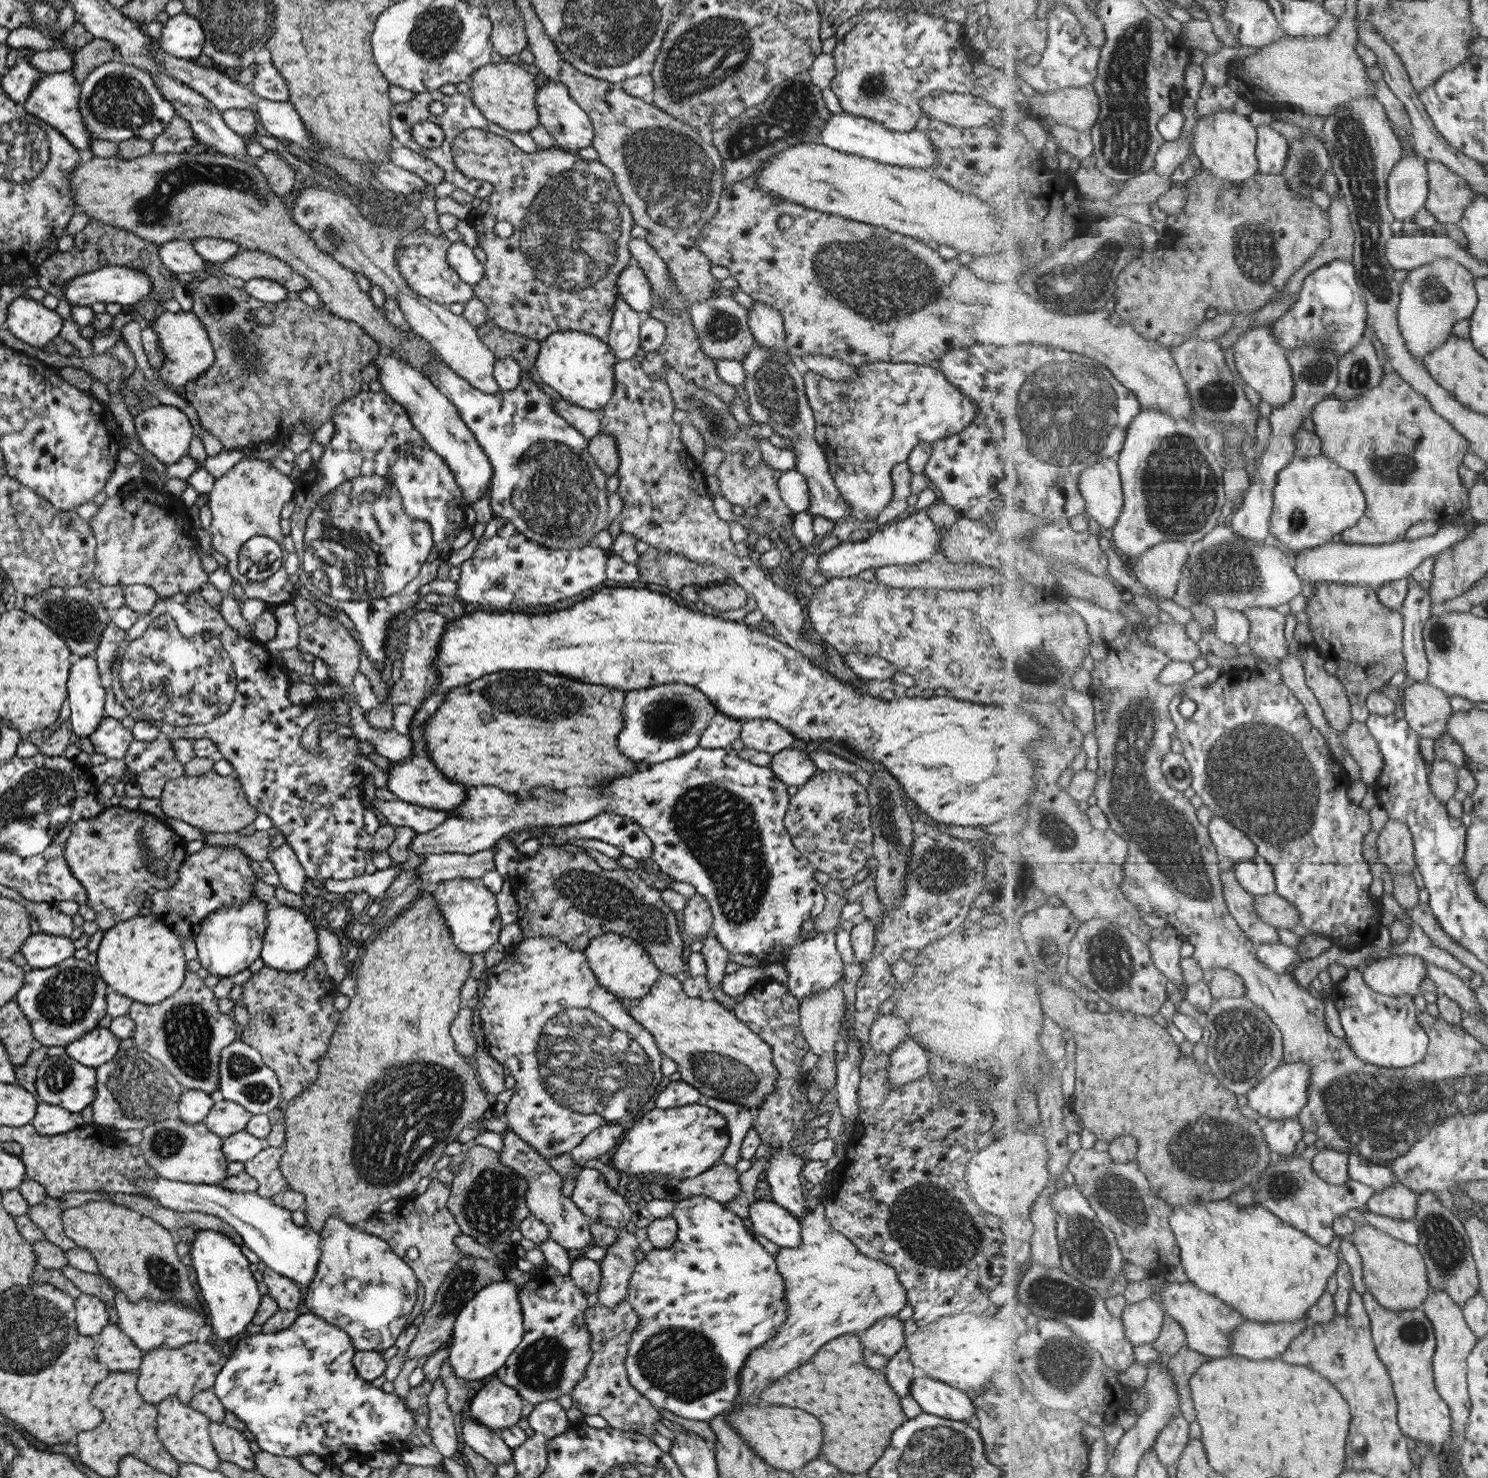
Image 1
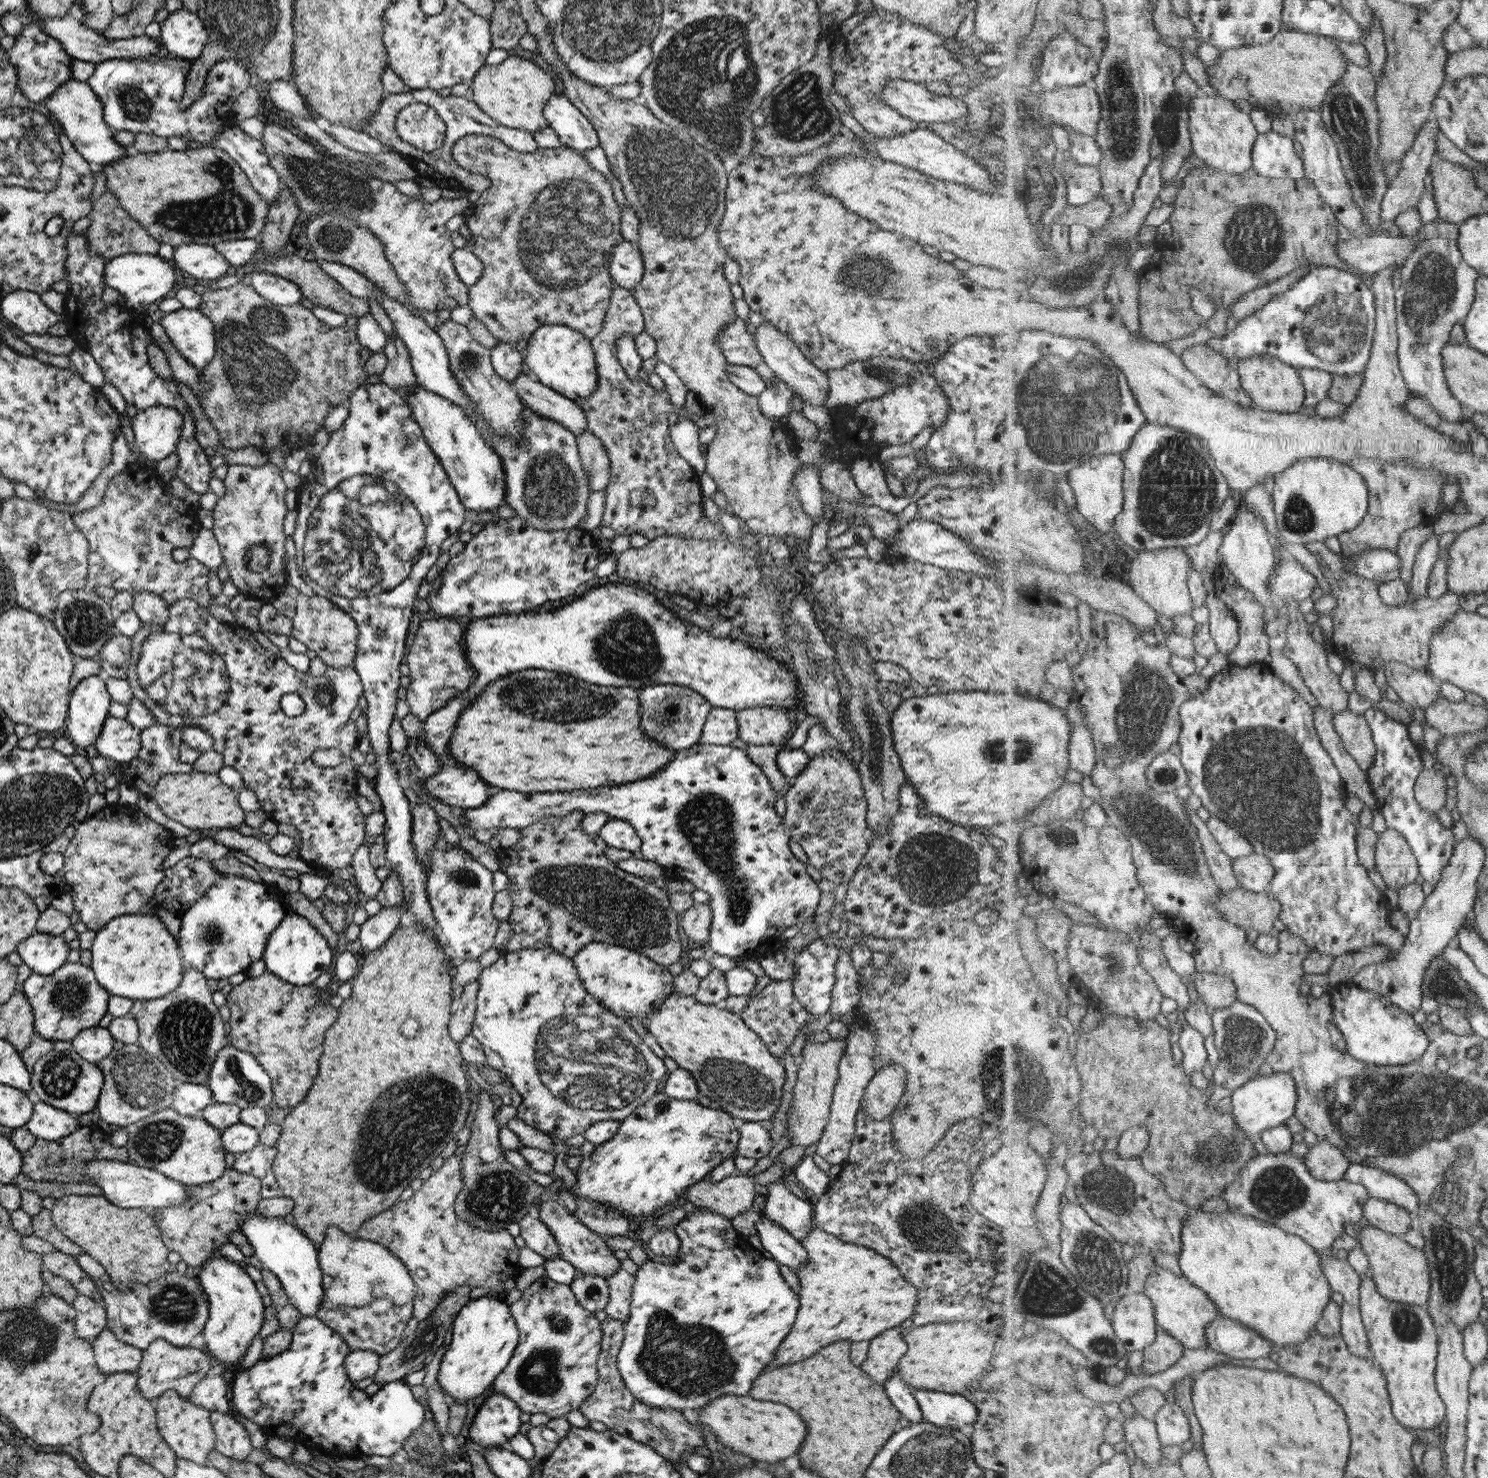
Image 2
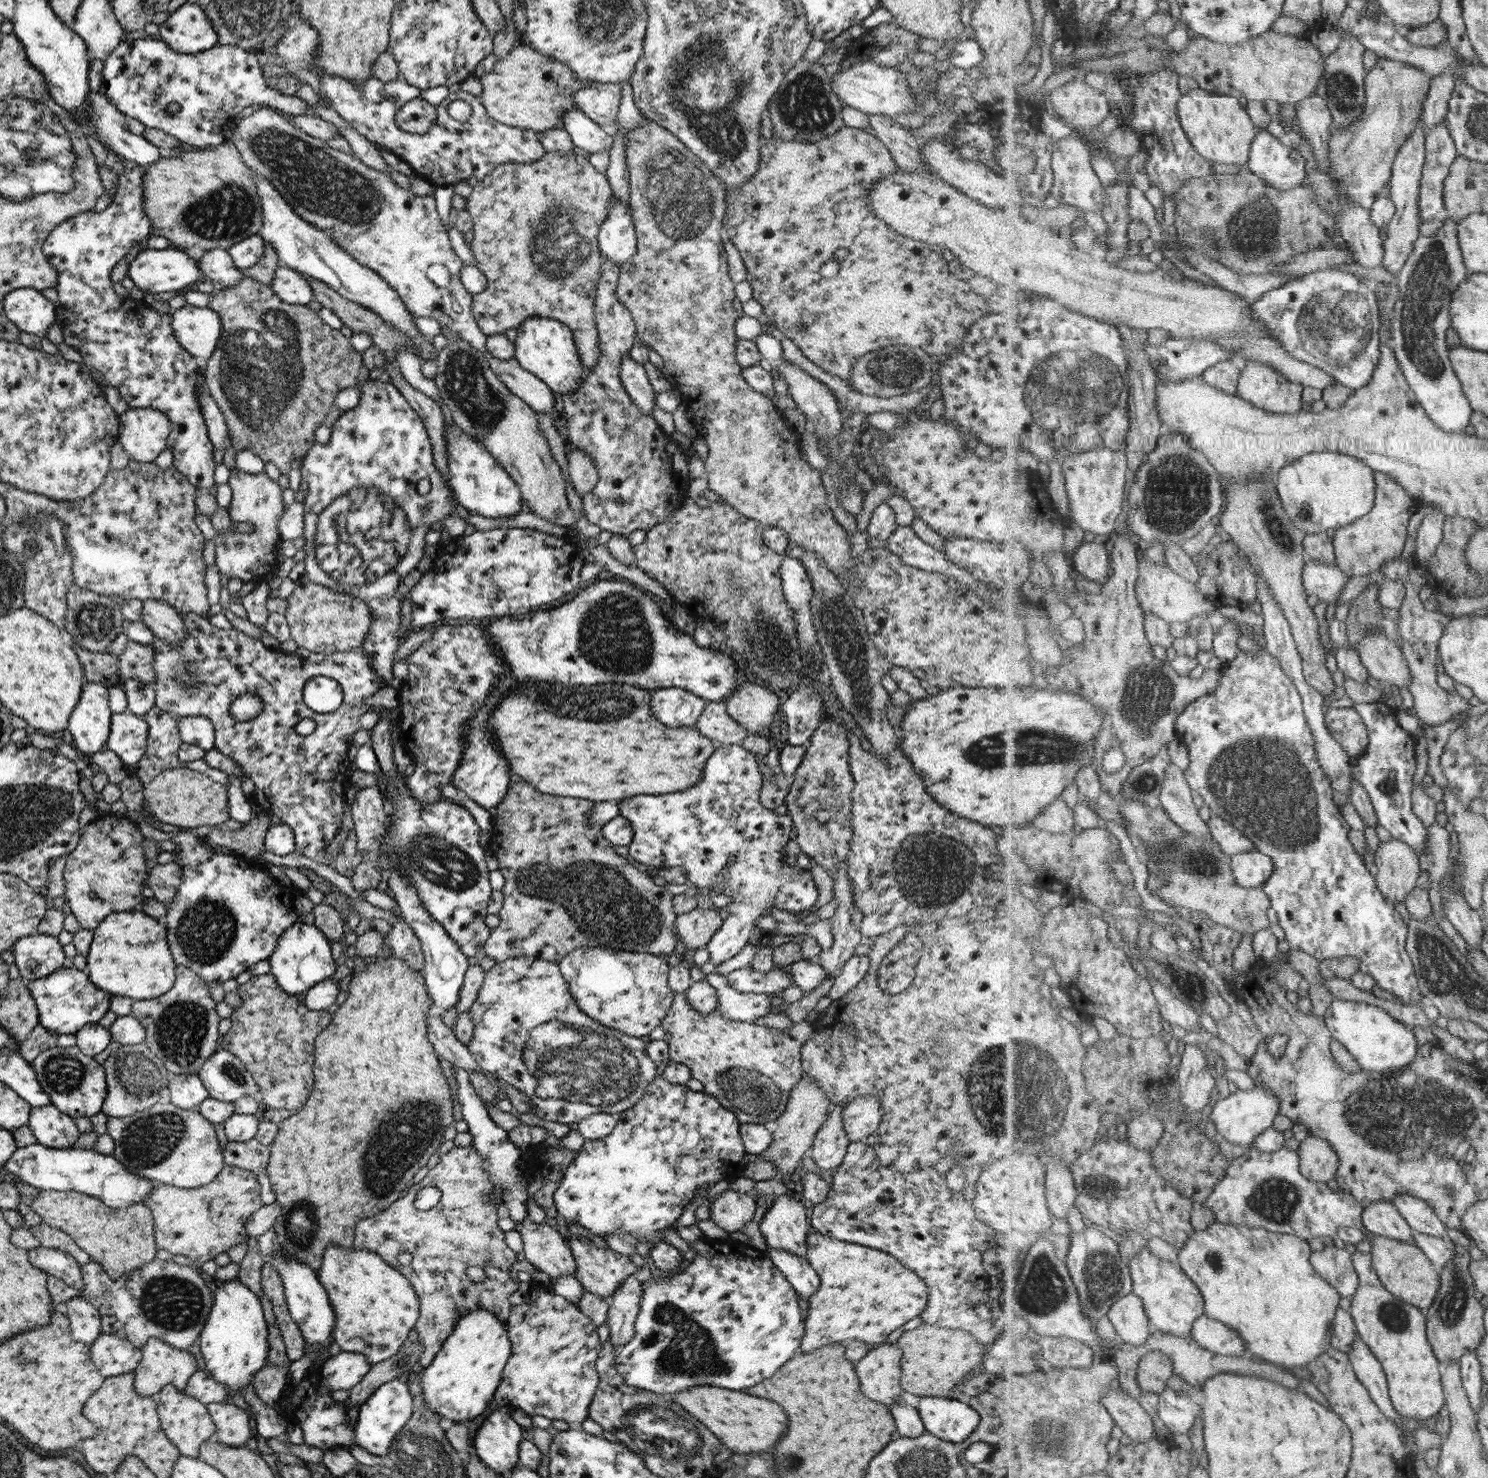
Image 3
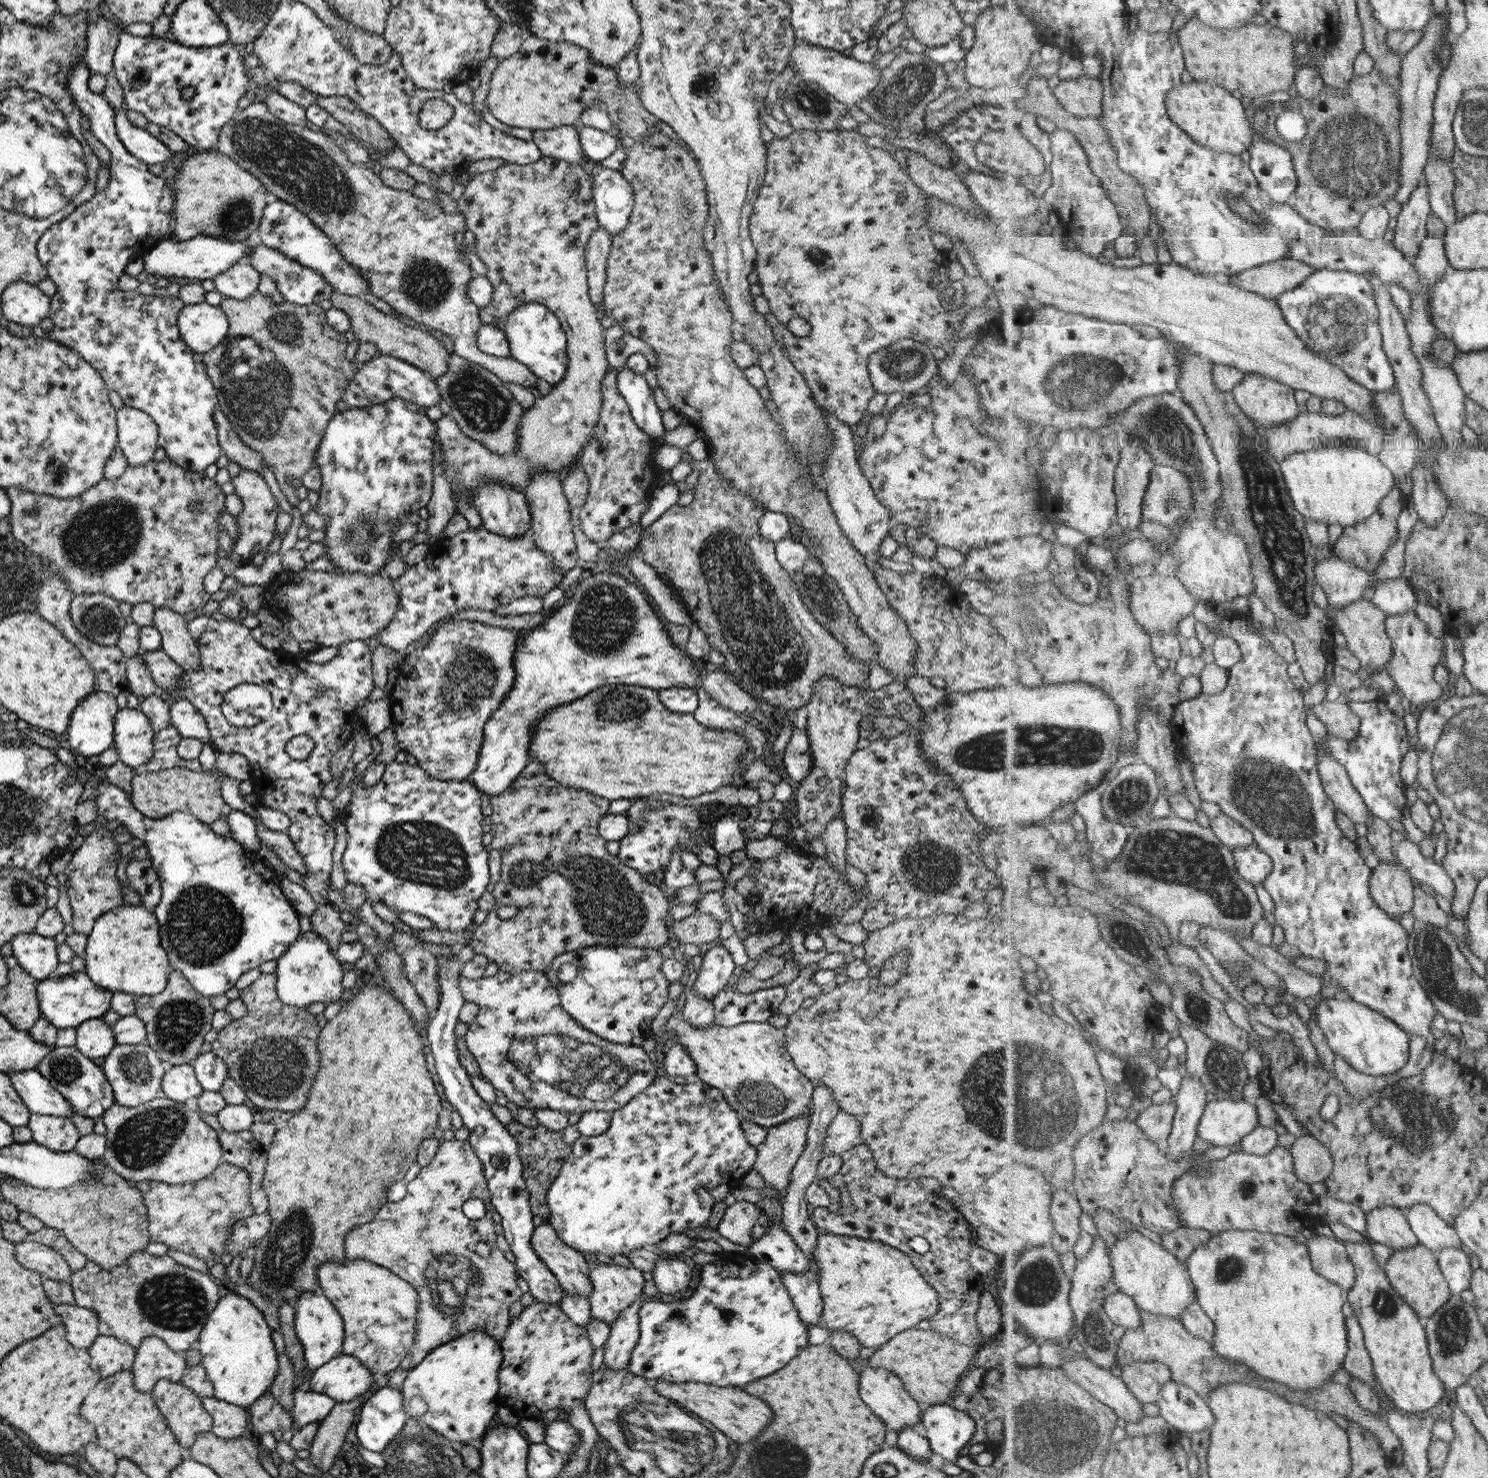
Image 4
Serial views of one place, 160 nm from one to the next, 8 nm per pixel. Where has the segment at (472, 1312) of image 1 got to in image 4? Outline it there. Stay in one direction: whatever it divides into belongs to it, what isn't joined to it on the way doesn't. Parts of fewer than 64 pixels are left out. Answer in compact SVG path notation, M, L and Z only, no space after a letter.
M473 1329L427 1353L403 1379L402 1405L407 1418L424 1422L453 1445L480 1441L499 1404L498 1370L502 1361L499 1343L483 1329Z

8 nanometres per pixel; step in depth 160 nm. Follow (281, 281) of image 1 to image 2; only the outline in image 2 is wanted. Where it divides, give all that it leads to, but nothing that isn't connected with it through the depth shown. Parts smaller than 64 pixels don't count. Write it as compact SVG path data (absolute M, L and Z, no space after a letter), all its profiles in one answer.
M303 255L257 256L252 263L253 268L251 268L251 270L256 270L257 273L269 273L279 278L285 278L285 281L289 281L289 283L293 283L293 285L297 286L302 296L310 300L313 304L330 308L345 316L353 315L358 321L364 314L369 313L368 302L365 299L351 296L347 291L343 290L333 278L326 272L323 272L323 269L321 269L315 261Z

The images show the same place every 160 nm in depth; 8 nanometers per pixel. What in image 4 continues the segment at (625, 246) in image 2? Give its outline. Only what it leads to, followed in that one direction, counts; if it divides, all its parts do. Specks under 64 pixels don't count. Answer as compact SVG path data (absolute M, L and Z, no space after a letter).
M597 161L587 164L592 178L592 201L598 226L604 228L611 237L617 236L628 223L628 218L634 203L631 187L619 170L599 167Z

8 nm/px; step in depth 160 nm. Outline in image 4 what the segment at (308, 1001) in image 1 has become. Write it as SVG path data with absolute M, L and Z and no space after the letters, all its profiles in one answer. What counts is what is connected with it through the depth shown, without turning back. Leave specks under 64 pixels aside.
M260 974L252 984L239 991L238 998L245 1006L245 1016L231 1019L211 1042L211 1052L225 1062L229 1078L242 1088L249 1105L267 1109L269 1114L299 1110L307 1100L309 1086L318 1071L318 1035L326 1024L322 1014L308 1014L303 1009L280 1002L275 996L275 978L275 974Z

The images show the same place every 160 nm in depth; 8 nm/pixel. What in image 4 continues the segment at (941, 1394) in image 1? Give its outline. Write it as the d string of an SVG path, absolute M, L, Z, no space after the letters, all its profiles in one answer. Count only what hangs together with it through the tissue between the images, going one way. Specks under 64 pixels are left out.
M949 1403L922 1407L919 1426L932 1454L952 1460L962 1451L975 1430L975 1421Z

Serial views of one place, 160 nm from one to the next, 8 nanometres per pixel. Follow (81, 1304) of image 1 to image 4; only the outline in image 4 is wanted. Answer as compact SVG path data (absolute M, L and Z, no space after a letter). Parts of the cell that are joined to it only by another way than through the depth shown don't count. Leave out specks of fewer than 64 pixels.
M75 1304L53 1305L65 1329L66 1341L75 1349L86 1349L99 1335L97 1315Z

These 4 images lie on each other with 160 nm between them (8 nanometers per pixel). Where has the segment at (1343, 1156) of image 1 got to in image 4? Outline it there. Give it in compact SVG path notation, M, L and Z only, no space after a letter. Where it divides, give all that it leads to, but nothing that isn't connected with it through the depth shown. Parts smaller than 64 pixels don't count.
M1311 1134L1297 1138L1292 1145L1298 1177L1306 1183L1323 1182L1333 1172L1333 1156L1329 1146Z

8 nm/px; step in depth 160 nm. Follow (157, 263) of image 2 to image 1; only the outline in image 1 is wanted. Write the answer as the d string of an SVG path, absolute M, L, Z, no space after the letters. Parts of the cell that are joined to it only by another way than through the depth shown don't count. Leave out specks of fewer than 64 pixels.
M105 266L90 273L75 275L62 286L63 298L70 305L91 306L95 302L117 302L117 304L132 306L147 296L153 290L151 281L146 274L125 268L124 266Z

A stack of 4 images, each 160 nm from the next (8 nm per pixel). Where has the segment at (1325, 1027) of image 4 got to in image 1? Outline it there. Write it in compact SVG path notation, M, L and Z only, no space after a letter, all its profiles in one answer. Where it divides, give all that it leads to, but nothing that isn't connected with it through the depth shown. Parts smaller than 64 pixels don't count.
M1350 969L1343 982L1333 987L1331 1000L1340 1013L1346 1040L1365 1062L1387 1068L1408 1068L1425 1060L1429 1036L1417 1022L1419 1013L1409 994L1399 998L1380 996L1365 983L1363 972Z

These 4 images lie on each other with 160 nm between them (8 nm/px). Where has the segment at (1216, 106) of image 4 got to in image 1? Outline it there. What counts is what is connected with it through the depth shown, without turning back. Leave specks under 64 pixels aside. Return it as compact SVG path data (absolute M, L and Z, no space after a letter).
M1214 112L1197 121L1193 129L1193 148L1202 165L1215 177L1239 184L1248 181L1260 170L1257 160L1258 128L1249 116L1233 112Z

